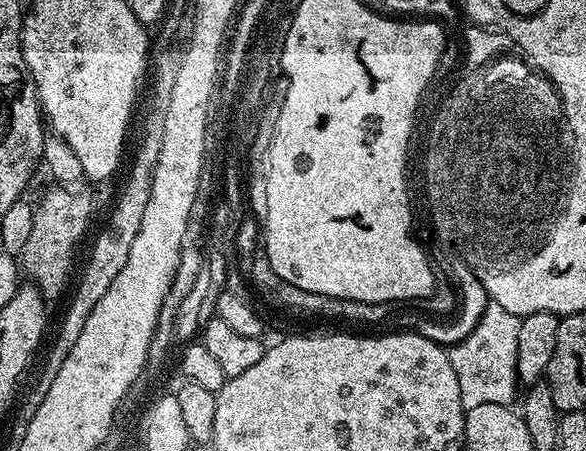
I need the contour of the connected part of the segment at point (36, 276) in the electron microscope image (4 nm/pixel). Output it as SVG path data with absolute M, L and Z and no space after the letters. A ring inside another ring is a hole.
M53 184L49 193L40 197L40 202L34 205L34 228L26 239L26 247L18 258L29 282L40 290L45 298L56 297L64 289L68 276L72 273L72 260L76 257L76 244L84 237L84 232L90 229L87 220L87 198L73 196L61 184Z

